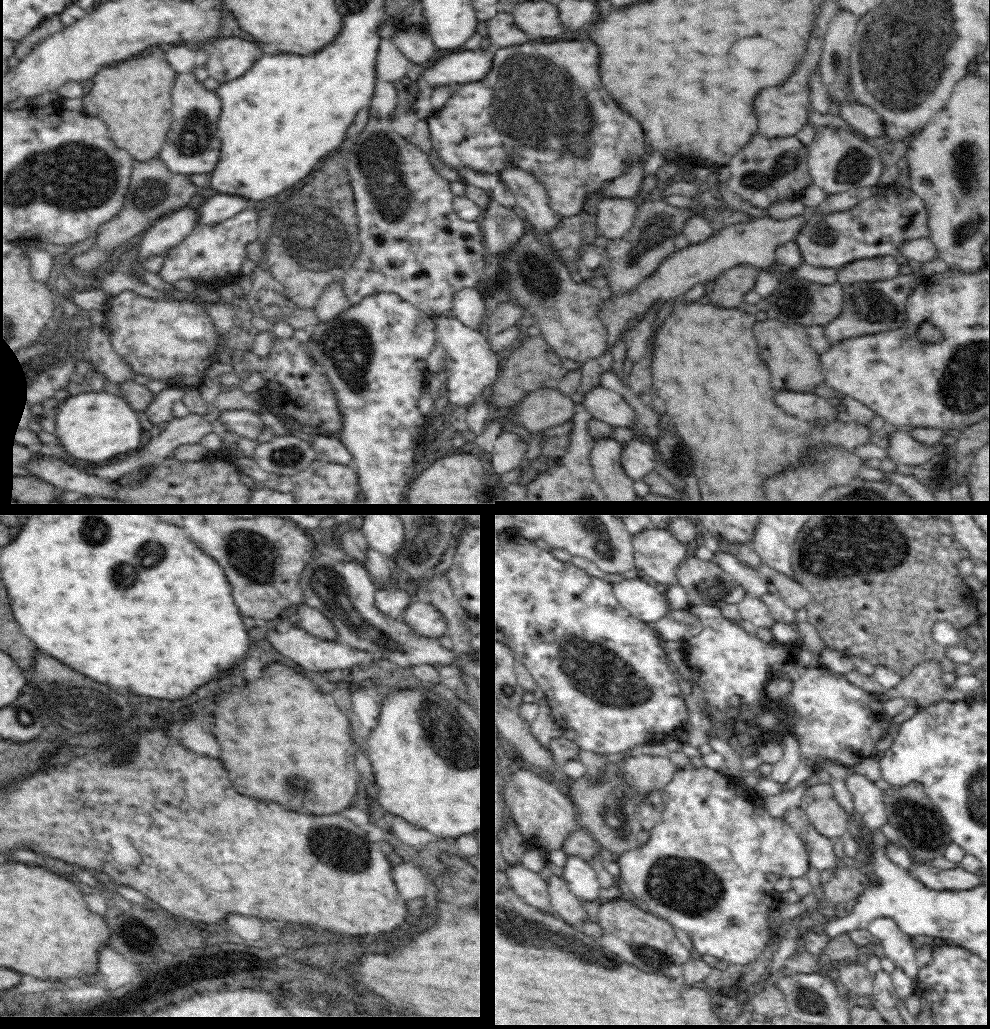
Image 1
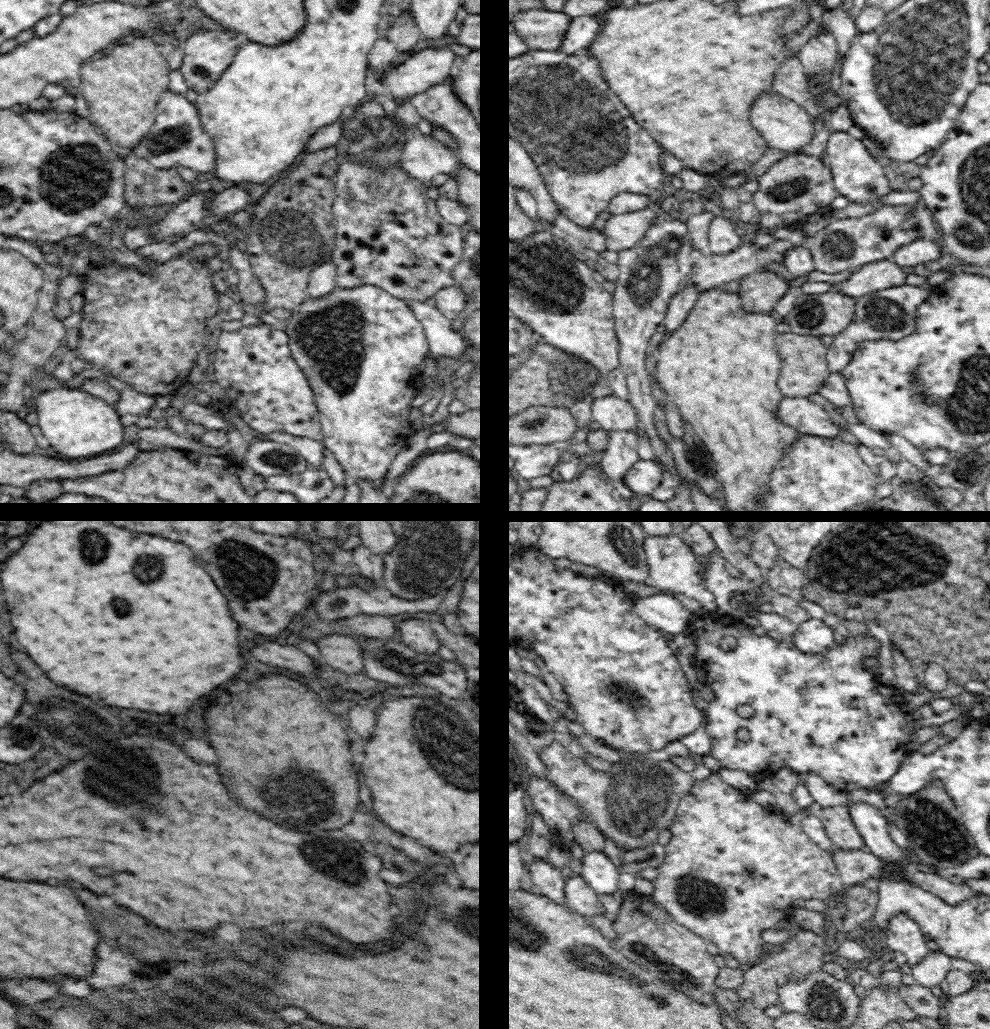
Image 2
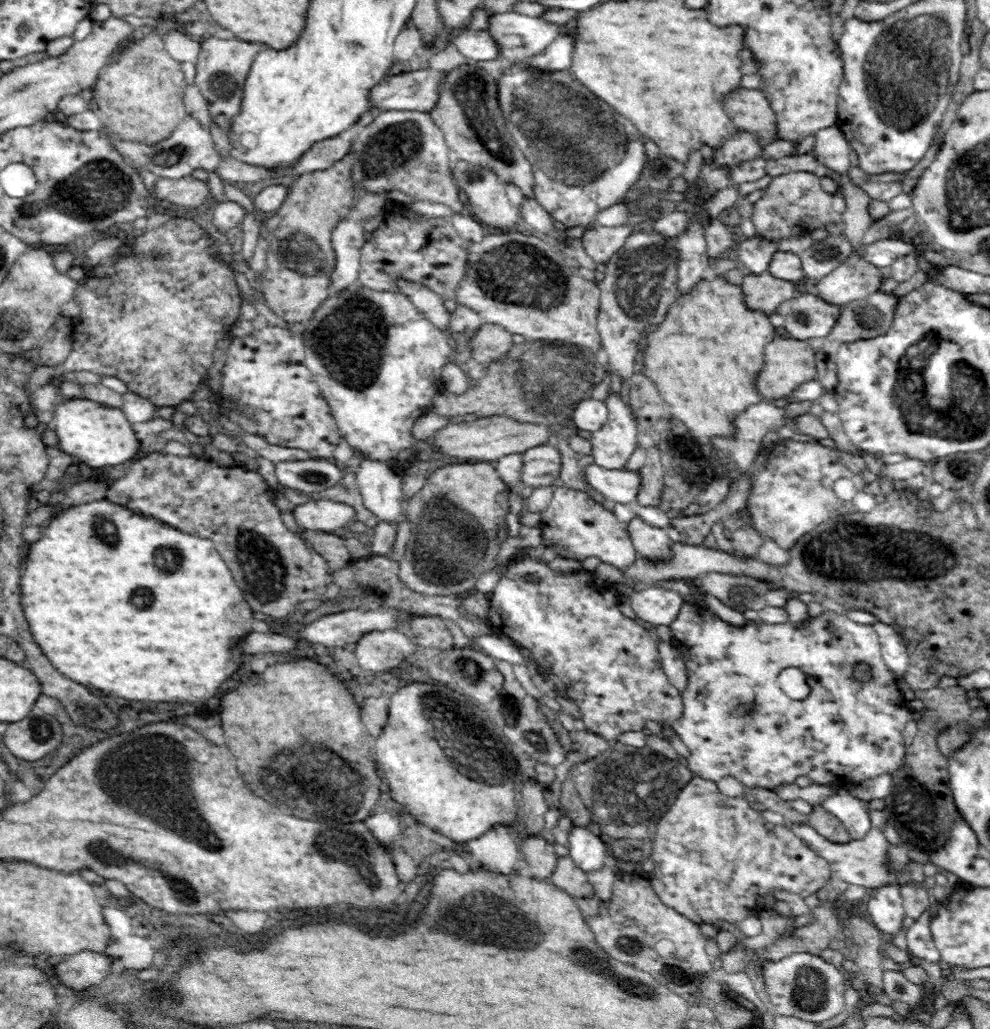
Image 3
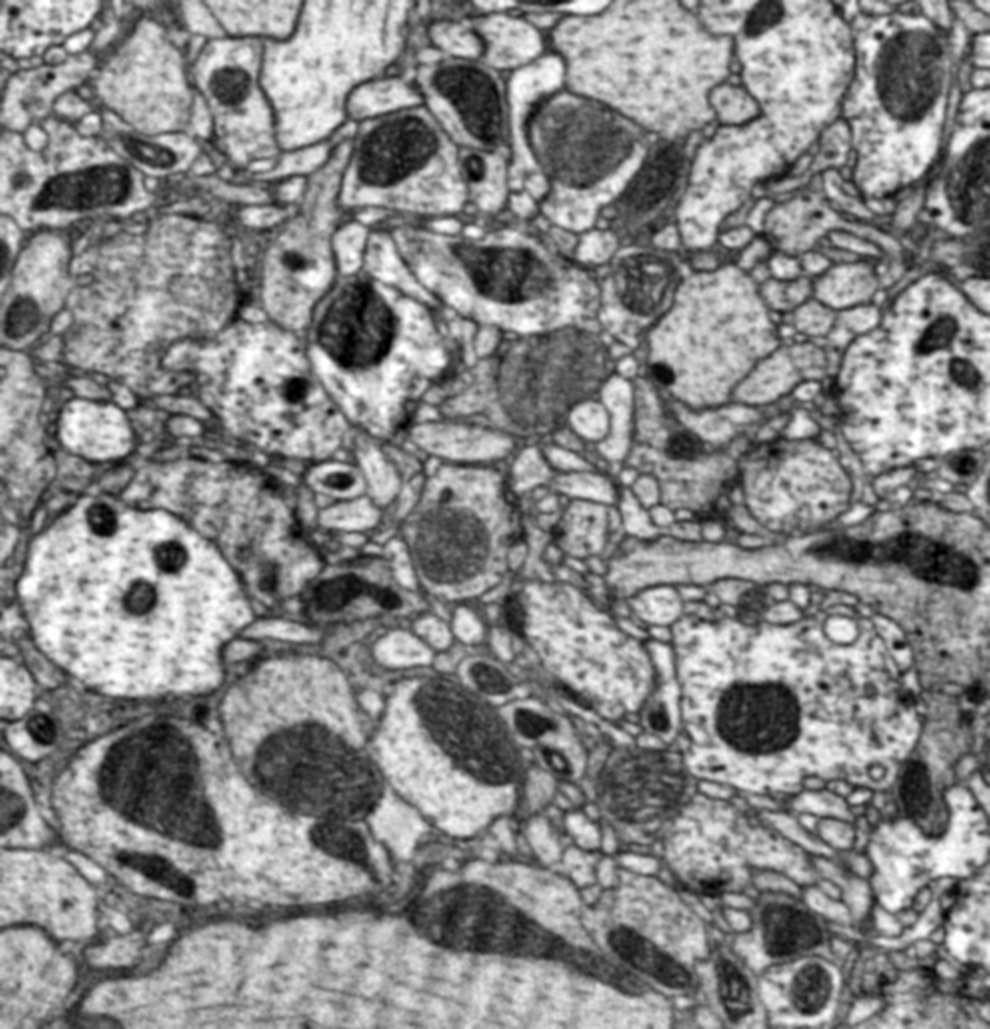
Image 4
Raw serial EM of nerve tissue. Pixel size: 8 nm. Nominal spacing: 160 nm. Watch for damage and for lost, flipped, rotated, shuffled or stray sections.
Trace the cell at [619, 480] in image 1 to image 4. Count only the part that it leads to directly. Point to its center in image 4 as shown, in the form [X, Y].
[617, 395]

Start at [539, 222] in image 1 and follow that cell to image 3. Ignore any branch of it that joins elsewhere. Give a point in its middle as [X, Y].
[473, 126]

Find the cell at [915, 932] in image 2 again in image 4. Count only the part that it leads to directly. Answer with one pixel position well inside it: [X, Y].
[905, 860]

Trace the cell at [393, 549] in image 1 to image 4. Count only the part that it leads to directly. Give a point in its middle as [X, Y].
[384, 482]

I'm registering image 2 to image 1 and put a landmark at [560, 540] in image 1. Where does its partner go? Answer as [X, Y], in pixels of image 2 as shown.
[578, 551]

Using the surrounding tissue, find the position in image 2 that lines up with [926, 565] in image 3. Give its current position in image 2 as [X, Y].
[940, 572]

